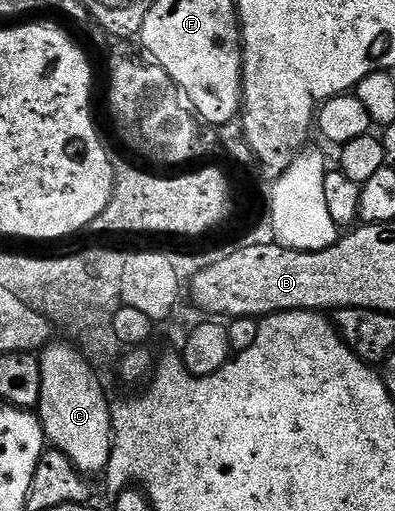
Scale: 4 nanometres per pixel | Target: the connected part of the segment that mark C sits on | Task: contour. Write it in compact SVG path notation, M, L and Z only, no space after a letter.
M50 343L40 353L41 361L41 400L36 413L41 418L46 441L56 451L62 452L79 471L86 474L104 473L109 465L109 455L113 449L113 413L111 400L105 397L105 388L97 381L93 368L69 344Z

